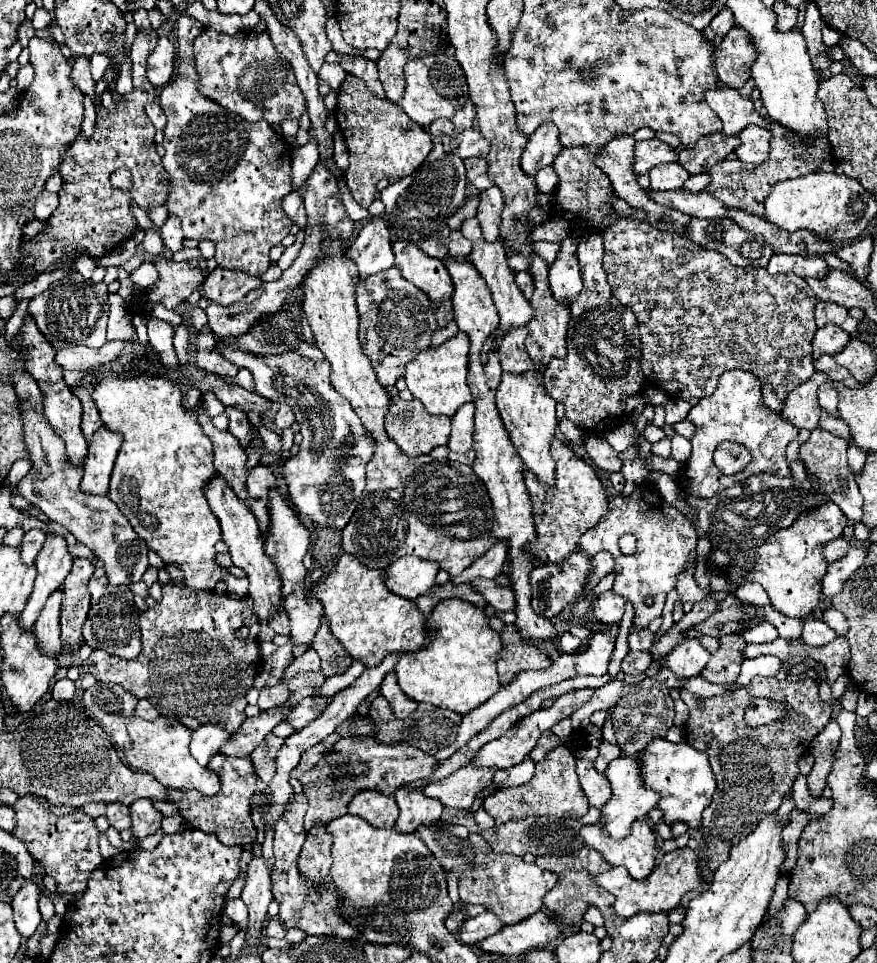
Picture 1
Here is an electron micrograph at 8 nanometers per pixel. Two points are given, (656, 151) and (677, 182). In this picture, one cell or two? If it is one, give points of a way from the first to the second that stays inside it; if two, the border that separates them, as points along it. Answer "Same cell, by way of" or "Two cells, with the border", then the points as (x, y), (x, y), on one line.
Two cells, with the border (649, 173), (652, 169), (655, 169), (655, 166), (663, 165), (664, 163), (678, 162)

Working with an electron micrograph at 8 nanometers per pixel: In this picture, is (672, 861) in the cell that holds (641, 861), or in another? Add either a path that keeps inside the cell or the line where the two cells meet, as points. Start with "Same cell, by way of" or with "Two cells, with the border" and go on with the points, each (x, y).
Two cells, with the border (612, 867), (624, 866), (624, 869), (627, 869), (632, 879), (644, 880), (655, 869), (656, 861), (658, 861), (660, 854)

